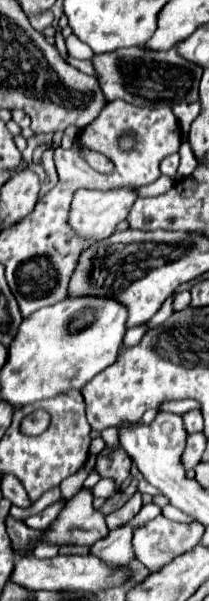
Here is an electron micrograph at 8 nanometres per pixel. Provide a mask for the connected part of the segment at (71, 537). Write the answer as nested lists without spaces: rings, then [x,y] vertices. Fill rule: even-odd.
[[[81,489],[66,502],[66,508],[62,508],[58,518],[44,530],[40,542],[56,546],[90,546],[104,538],[108,534],[108,526],[104,514],[94,510],[93,499],[90,489]]]

